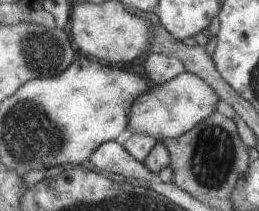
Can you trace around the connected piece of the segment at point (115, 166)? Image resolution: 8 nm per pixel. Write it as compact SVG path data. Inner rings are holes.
M121 140L105 142L91 155L86 165L97 167L105 173L123 175L143 182L158 179L143 162L137 161L124 147Z

